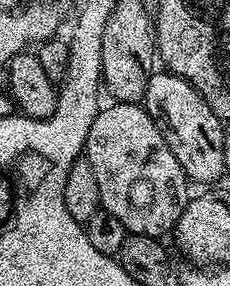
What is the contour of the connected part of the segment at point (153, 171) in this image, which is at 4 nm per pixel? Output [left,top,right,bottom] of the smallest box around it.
[85,101,188,237]

